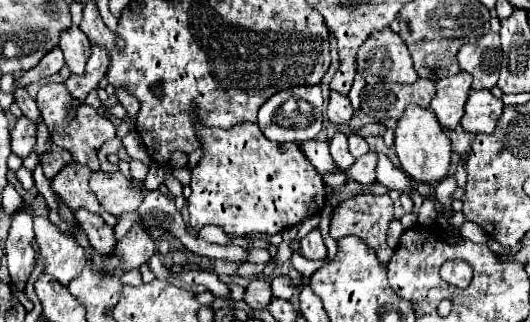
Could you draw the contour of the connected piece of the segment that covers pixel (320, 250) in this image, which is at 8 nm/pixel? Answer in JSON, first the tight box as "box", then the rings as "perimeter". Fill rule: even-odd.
{"box":[300,230,326,260],"perimeter":[[[312,230],[308,236],[304,236],[300,240],[300,248],[302,248],[302,256],[308,260],[324,260],[326,258],[326,246],[322,242],[320,230]]]}

